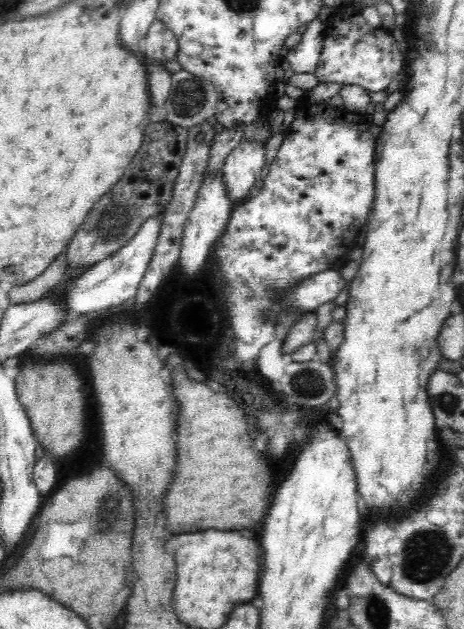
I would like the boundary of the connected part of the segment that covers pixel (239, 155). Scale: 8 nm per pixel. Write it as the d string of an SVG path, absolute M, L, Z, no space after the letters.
M241 140L240 145L230 152L220 174L232 205L238 205L256 191L263 165L262 142Z

